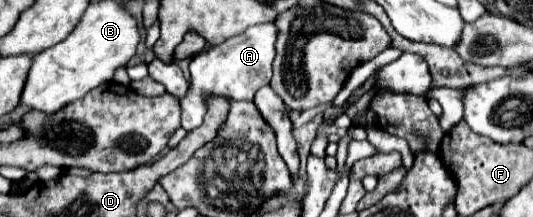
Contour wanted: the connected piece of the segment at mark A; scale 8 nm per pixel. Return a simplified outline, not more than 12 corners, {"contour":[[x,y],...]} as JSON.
{"contour":[[250,26],[190,62],[194,130],[210,96],[252,100],[272,78],[276,26]]}

